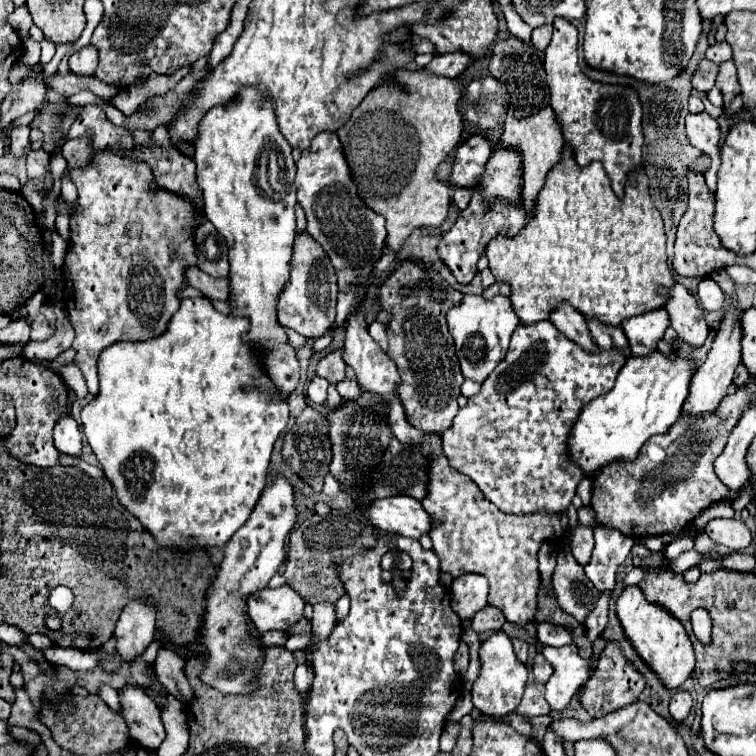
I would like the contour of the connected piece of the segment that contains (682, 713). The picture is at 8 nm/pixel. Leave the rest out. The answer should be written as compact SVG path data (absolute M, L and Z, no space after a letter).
M678 690L678 692L672 696L672 700L670 700L670 714L672 714L672 718L674 718L676 722L686 720L688 714L690 714L690 708L692 708L692 698L690 698L690 694L684 692L684 690Z

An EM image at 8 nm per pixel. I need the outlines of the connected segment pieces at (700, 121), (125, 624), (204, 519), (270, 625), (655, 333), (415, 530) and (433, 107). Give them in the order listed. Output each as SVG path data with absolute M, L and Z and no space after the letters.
M706 112L702 114L688 114L686 116L686 134L692 146L696 146L700 152L708 154L711 158L711 166L704 174L708 192L714 194L717 188L717 173L720 168L720 126L718 122L708 116Z
M130 602L114 628L114 638L116 638L116 652L124 662L132 662L144 650L148 644L154 640L154 616L156 610L148 604L142 602Z
M184 298L180 302L178 312L168 322L168 330L152 340L146 342L116 342L108 346L98 360L98 374L100 374L100 392L94 400L90 400L80 418L84 426L84 436L96 454L104 476L112 484L116 496L120 498L120 504L124 504L130 514L134 514L140 524L156 538L156 544L170 550L208 550L210 546L222 548L230 536L248 520L254 504L258 502L264 486L266 486L266 474L270 464L270 454L274 448L274 442L282 428L288 422L288 404L276 402L270 396L270 380L260 368L260 356L256 350L252 350L250 344L242 342L242 332L248 330L246 318L230 318L226 314L220 314L214 310L210 300L206 298Z
M290 586L266 588L248 600L248 614L260 634L270 630L286 632L304 618L304 598Z
M664 308L652 310L634 318L628 318L622 324L622 330L628 338L630 350L634 356L652 354L652 350L658 350L658 342L664 338L668 322L668 312Z
M406 496L374 500L368 508L360 508L360 512L368 518L376 532L400 534L416 540L422 534L428 534L432 526L430 516L424 512L420 502Z
M396 70L392 78L372 90L360 106L352 112L352 118L338 130L338 138L344 146L352 178L358 184L360 198L376 214L386 218L388 238L386 244L392 250L400 250L404 240L412 230L422 226L440 226L446 220L450 208L450 184L436 178L436 168L446 160L446 156L458 146L464 130L464 118L458 114L458 100L462 96L462 86L454 78L436 76L428 70Z

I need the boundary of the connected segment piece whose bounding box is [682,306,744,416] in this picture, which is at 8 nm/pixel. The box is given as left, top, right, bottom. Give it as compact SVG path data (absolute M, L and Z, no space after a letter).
M728 306L728 312L724 314L724 318L720 320L720 326L716 330L716 336L712 340L712 348L708 352L706 362L698 368L698 372L694 374L692 382L690 382L690 396L684 402L682 412L686 416L700 416L704 412L712 412L718 408L720 398L726 396L726 388L732 384L732 376L736 366L742 362L742 354L740 354L740 314L744 310L736 308L736 306Z

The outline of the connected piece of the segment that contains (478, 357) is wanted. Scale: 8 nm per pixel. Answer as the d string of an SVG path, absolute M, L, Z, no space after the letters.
M466 294L462 298L460 306L454 306L452 310L446 312L446 322L448 330L454 338L456 354L460 360L460 368L464 378L470 378L474 382L484 382L488 374L504 360L504 354L508 352L510 336L520 324L520 320L514 314L510 298L504 296L494 296L492 300L484 300L482 296Z

